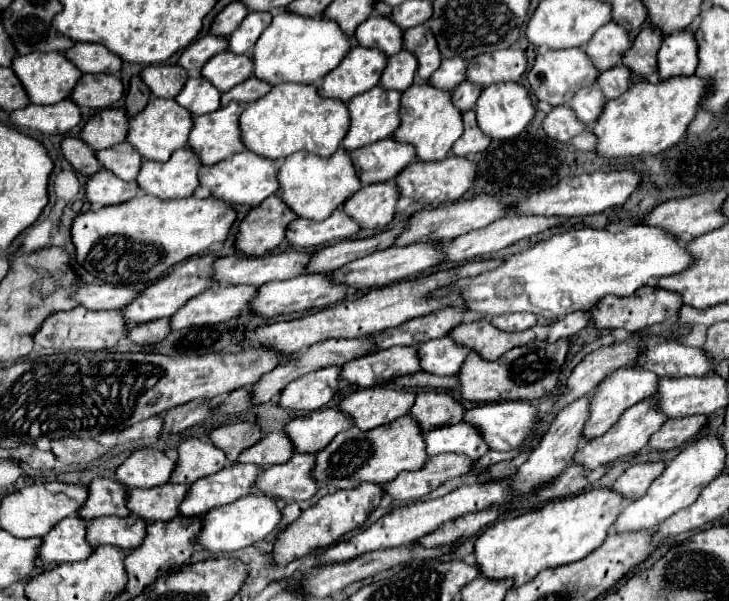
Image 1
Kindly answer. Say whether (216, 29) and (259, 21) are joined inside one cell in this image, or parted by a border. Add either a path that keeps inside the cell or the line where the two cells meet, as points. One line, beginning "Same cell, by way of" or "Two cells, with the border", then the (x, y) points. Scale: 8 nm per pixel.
Two cells, with the border (228, 37), (237, 30), (250, 11)

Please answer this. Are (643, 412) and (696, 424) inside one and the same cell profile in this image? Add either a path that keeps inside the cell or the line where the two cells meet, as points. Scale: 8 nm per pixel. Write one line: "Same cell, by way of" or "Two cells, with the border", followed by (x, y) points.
Two cells, with the border (649, 449), (648, 445), (651, 436), (656, 435), (656, 433), (661, 429), (661, 426), (665, 424), (666, 419), (668, 418)

